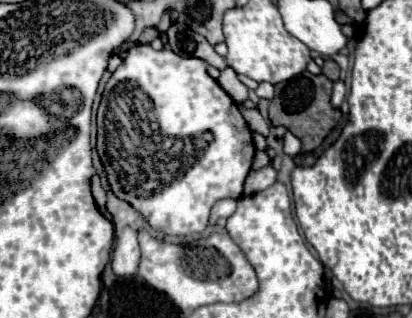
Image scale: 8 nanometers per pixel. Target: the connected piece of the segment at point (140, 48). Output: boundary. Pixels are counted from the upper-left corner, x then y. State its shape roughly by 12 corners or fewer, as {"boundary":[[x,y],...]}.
{"boundary":[[132,46],[98,108],[112,192],[170,236],[256,154],[200,58]]}

